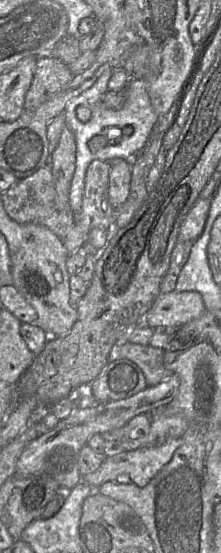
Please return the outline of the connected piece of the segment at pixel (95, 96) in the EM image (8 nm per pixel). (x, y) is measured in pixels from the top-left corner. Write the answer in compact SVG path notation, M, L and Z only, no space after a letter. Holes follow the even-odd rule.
M105 64L105 69L96 82L80 95L70 99L63 111L66 126L73 133L76 144L75 172L70 187L70 207L74 214L78 214L81 210L85 176L89 164L94 160L112 162L116 159L133 159L144 148L158 119L148 94L149 82L144 79L133 78L129 80L125 87L126 100L122 108L113 110L104 107L101 99L107 91L111 75L111 64ZM81 105L88 107L91 111L91 118L87 122L82 122L77 117L76 110ZM97 135L112 137L115 140L108 141L107 139L105 146L96 151L91 151L88 143Z

